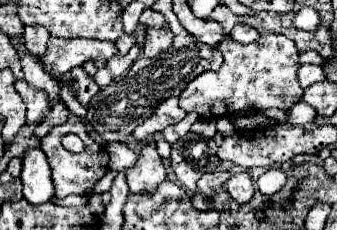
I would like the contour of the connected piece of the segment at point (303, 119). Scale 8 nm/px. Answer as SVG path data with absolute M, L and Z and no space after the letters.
M297 102L291 110L289 110L289 118L287 118L287 124L307 124L307 122L313 122L313 118L317 116L317 110L313 110L313 106L309 106L307 102Z

